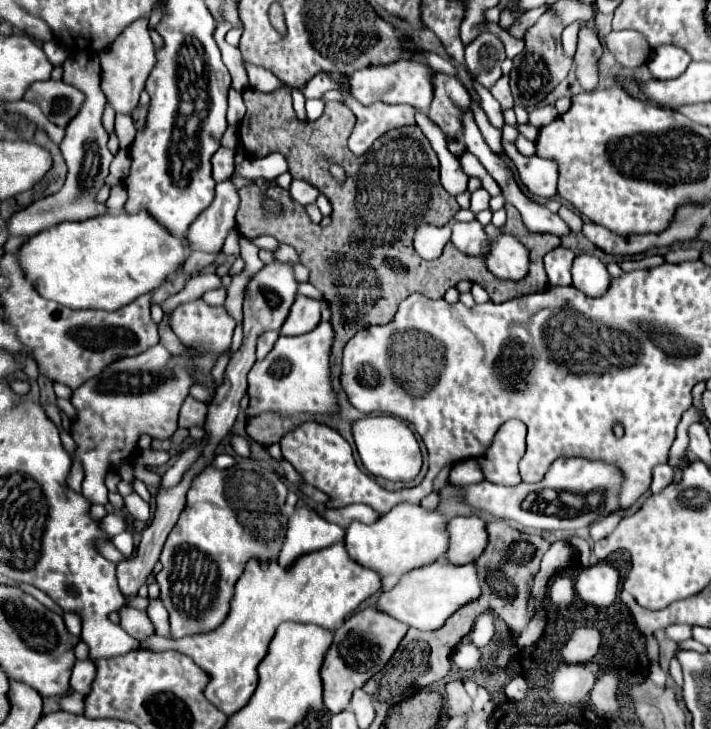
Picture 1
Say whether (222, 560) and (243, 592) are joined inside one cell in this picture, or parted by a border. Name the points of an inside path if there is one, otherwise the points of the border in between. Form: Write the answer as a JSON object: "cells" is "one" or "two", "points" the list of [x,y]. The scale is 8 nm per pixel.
{"cells":"two","points":[[207,633],[221,625],[222,621],[228,616],[230,601],[234,594],[234,585],[242,576],[246,563],[254,557],[266,560],[278,556]]}

